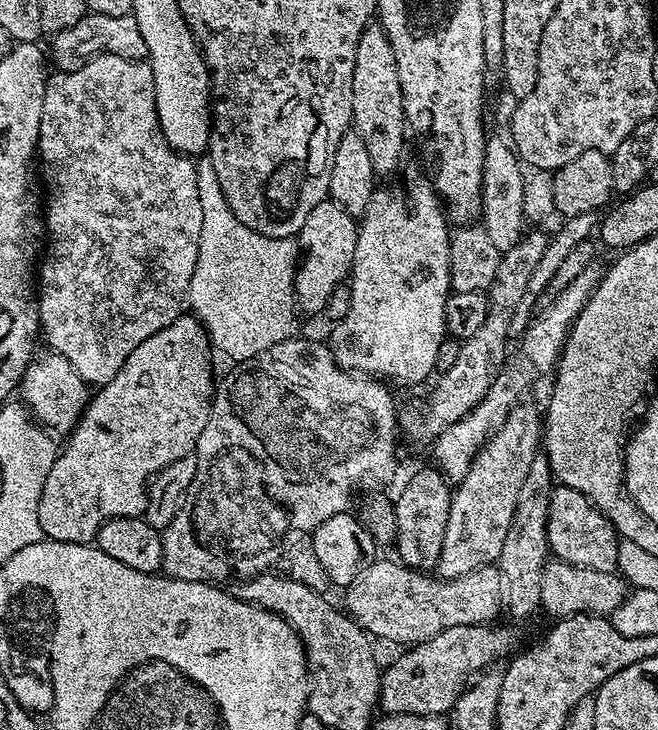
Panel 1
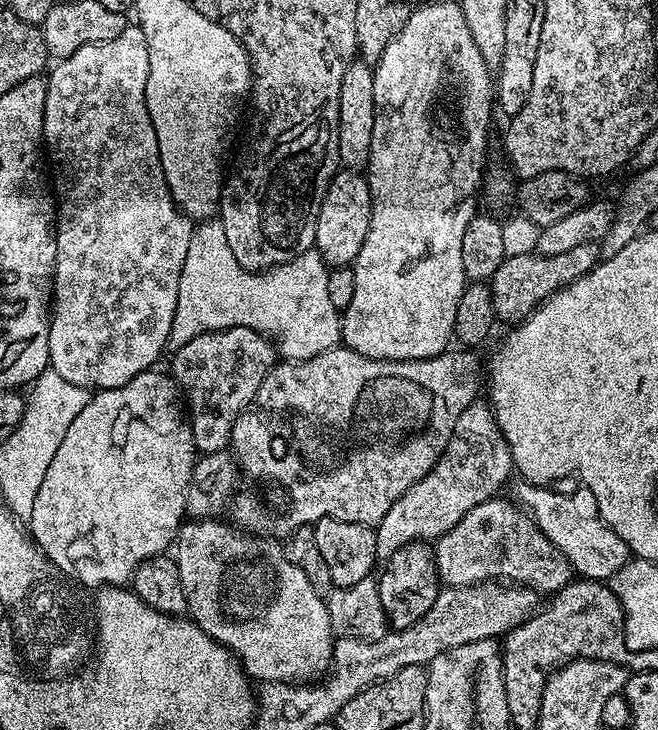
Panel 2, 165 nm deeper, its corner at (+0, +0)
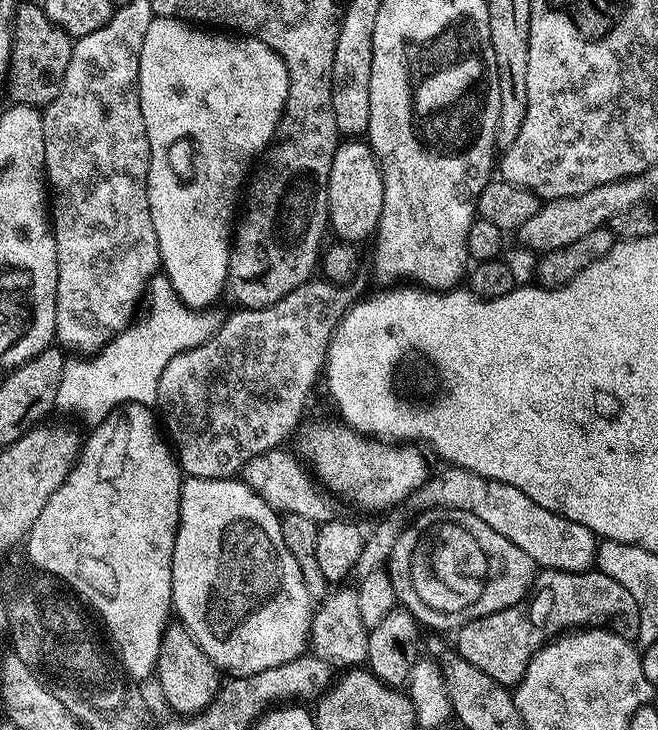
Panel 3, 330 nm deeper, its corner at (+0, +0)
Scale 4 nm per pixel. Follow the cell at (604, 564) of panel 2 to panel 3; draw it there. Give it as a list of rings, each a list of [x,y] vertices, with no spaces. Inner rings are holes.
[[[444,466],[437,476],[436,473],[431,475],[403,503],[383,513],[376,529],[365,535],[355,575],[362,578],[381,569],[389,561],[398,536],[422,513],[436,508],[462,510],[466,514],[474,514],[474,518],[482,518],[482,522],[486,522],[490,530],[498,530],[498,534],[502,534],[502,538],[510,538],[510,542],[514,542],[518,550],[526,550],[526,554],[530,554],[530,558],[541,569],[586,572],[595,565],[598,538],[586,526],[570,522],[565,516],[538,506],[538,502],[526,498],[526,494],[522,494],[518,486],[479,476],[465,468]]]

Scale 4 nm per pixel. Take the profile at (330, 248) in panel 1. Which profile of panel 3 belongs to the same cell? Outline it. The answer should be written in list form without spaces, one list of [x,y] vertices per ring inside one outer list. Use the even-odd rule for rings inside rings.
[[[348,138],[337,143],[328,179],[328,223],[341,241],[361,242],[375,237],[380,224],[384,183],[380,161],[372,153],[371,144],[360,138]]]

